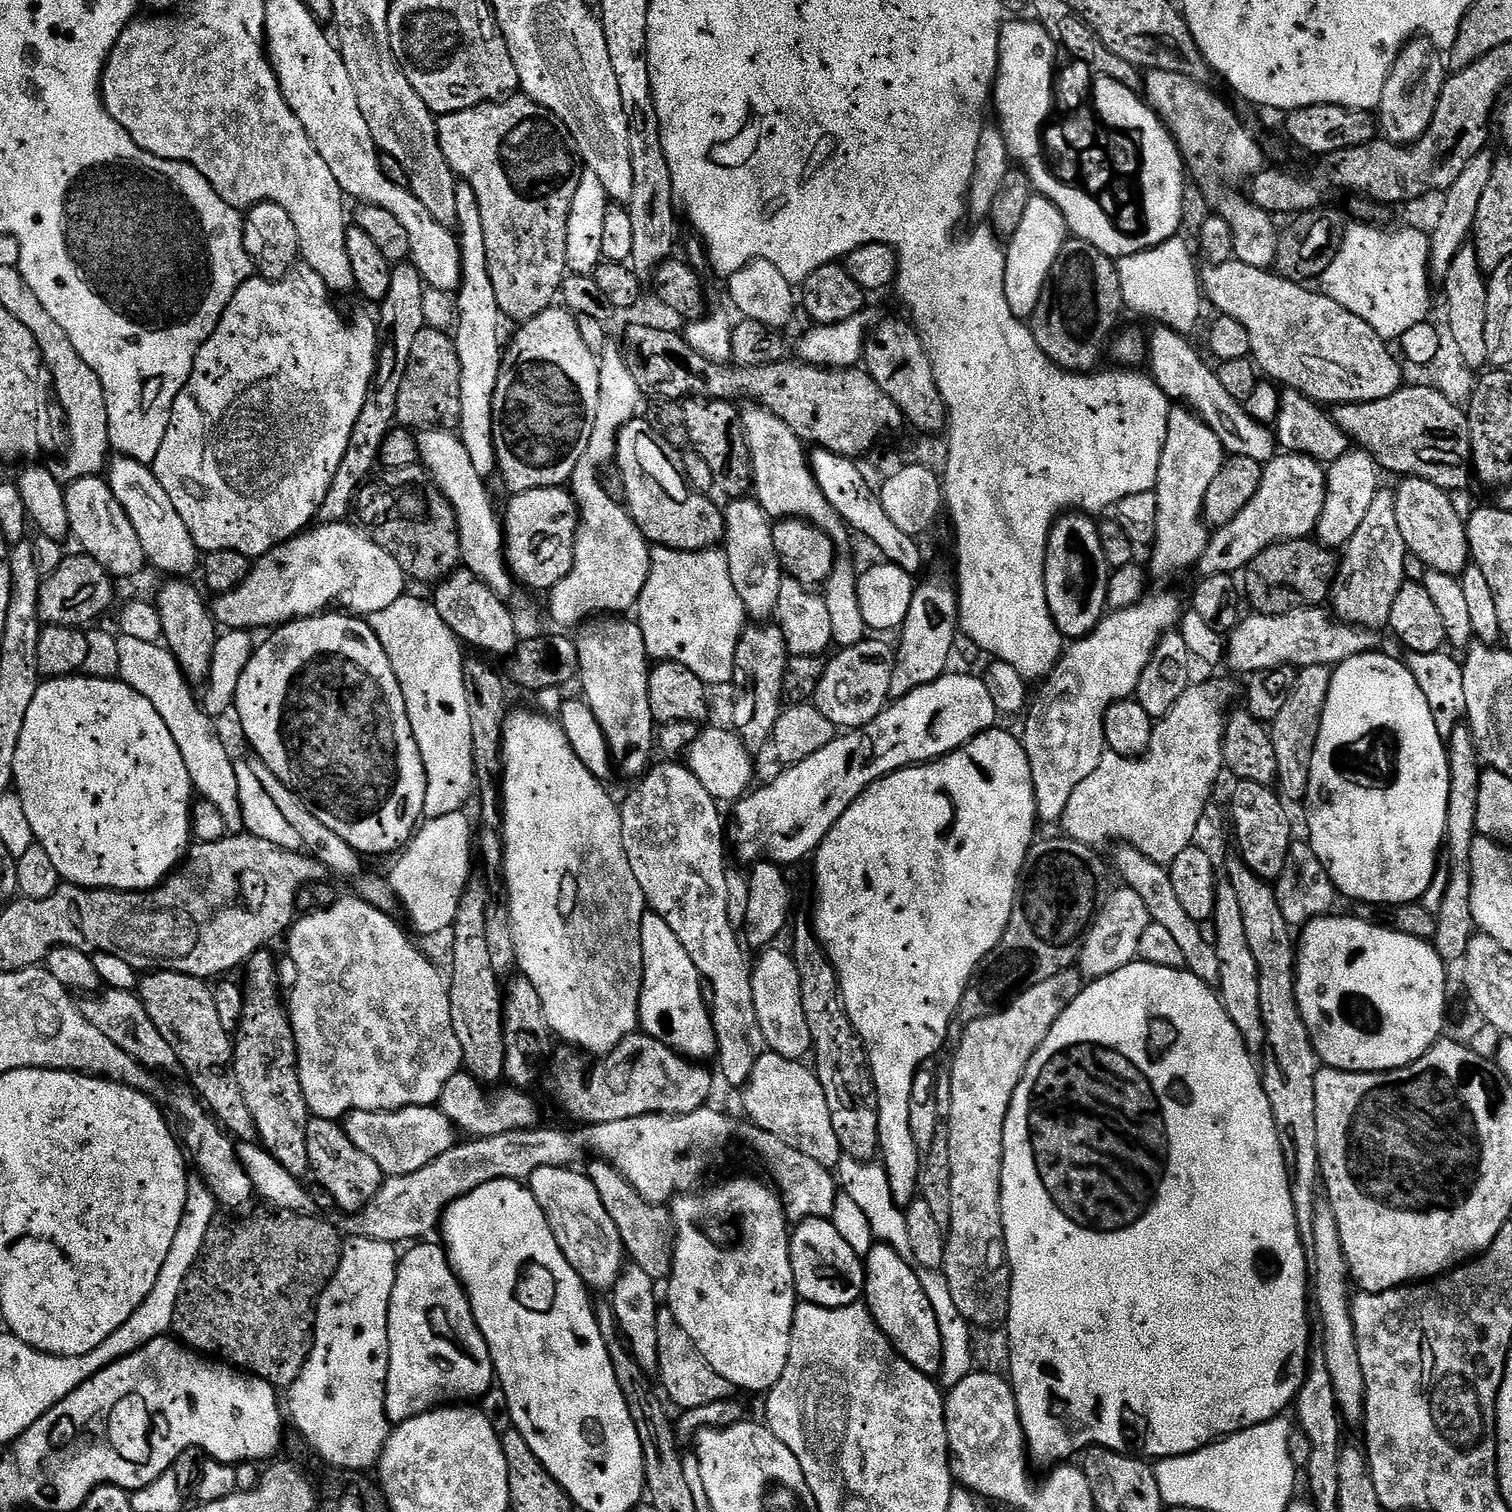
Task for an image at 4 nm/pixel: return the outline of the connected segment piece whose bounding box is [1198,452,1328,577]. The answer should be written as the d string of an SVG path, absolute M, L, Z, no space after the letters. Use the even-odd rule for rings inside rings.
M1298 452L1277 454L1270 463L1264 465L1262 486L1258 486L1258 494L1246 502L1246 506L1234 519L1219 525L1211 533L1206 550L1200 555L1198 565L1201 577L1214 574L1240 574L1247 569L1262 550L1279 544L1281 540L1303 540L1311 537L1318 526L1318 518L1322 518L1322 506L1328 493L1328 474L1325 465L1313 456L1301 456Z

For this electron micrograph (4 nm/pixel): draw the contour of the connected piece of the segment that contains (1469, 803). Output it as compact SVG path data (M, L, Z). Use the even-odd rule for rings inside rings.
M1468 726L1456 728L1448 740L1448 765L1450 766L1450 802L1448 803L1448 835L1446 837L1446 860L1448 856L1448 885L1440 900L1440 910L1435 913L1437 932L1434 943L1438 954L1445 962L1463 961L1468 947L1478 929L1472 913L1472 871L1470 870L1470 850L1478 835L1478 790L1482 757L1472 729Z

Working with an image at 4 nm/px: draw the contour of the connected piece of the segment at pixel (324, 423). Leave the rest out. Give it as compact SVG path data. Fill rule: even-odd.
M307 266L293 268L281 280L247 280L236 291L234 298L230 298L230 306L226 306L214 334L210 334L210 338L200 347L194 358L190 378L186 386L182 386L172 407L170 426L166 430L166 438L162 438L158 458L154 458L150 467L162 490L166 490L170 502L174 502L174 510L182 514L182 522L186 522L186 530L190 530L201 553L232 550L249 558L259 558L271 548L277 548L293 536L299 536L320 515L320 507L322 502L326 502L330 482L334 482L334 474L338 474L338 466L342 466L342 458L346 455L346 446L350 446L354 422L358 422L358 414L362 414L362 402L366 402L372 375L376 372L378 351L377 321L373 317L371 320L368 316L356 316L347 324L332 309L328 296L330 297L330 290L326 282L322 282L322 278Z

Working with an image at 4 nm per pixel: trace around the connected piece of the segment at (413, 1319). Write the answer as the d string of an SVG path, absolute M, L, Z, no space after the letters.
M432 1242L413 1243L412 1249L399 1257L394 1294L390 1294L386 1414L392 1426L433 1408L479 1401L494 1387L490 1346L478 1330L464 1285L456 1277L447 1251L439 1243L428 1243Z

